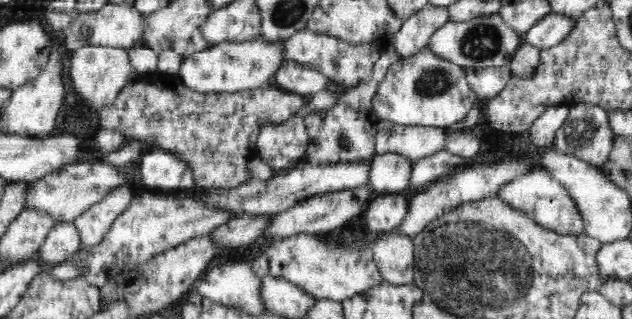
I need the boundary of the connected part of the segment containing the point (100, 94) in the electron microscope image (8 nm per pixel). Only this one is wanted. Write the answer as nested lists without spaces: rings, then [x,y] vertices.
[[[85,46],[73,50],[67,67],[67,77],[71,77],[75,93],[81,97],[83,107],[100,111],[101,108],[114,104],[117,94],[125,84],[131,83],[139,75],[132,69],[125,48]]]

